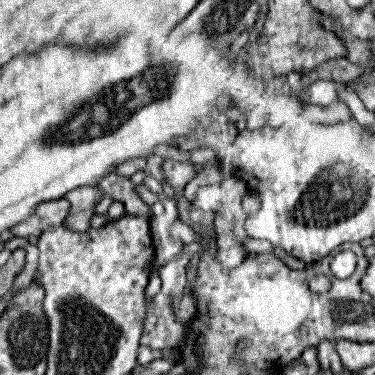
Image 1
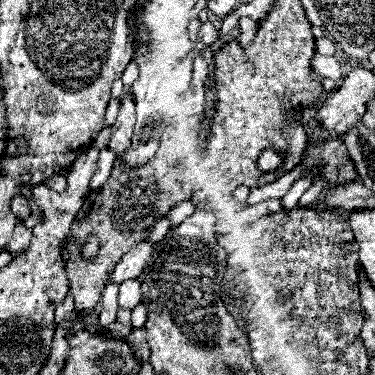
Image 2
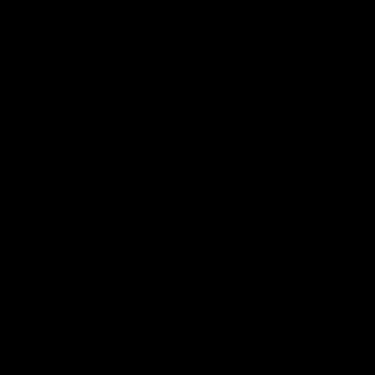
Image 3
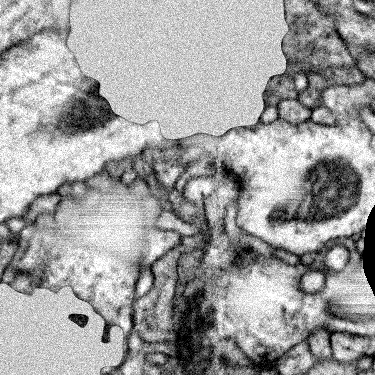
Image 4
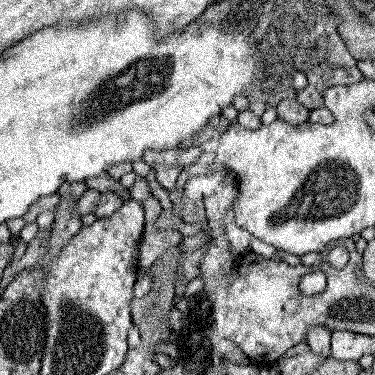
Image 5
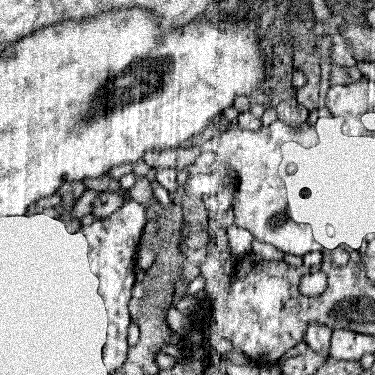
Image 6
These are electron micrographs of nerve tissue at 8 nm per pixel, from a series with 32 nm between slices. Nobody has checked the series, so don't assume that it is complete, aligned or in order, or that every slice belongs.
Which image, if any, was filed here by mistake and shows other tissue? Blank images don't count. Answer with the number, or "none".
2

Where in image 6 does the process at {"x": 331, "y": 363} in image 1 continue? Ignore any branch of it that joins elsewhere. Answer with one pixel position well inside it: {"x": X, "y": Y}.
{"x": 318, "y": 337}

